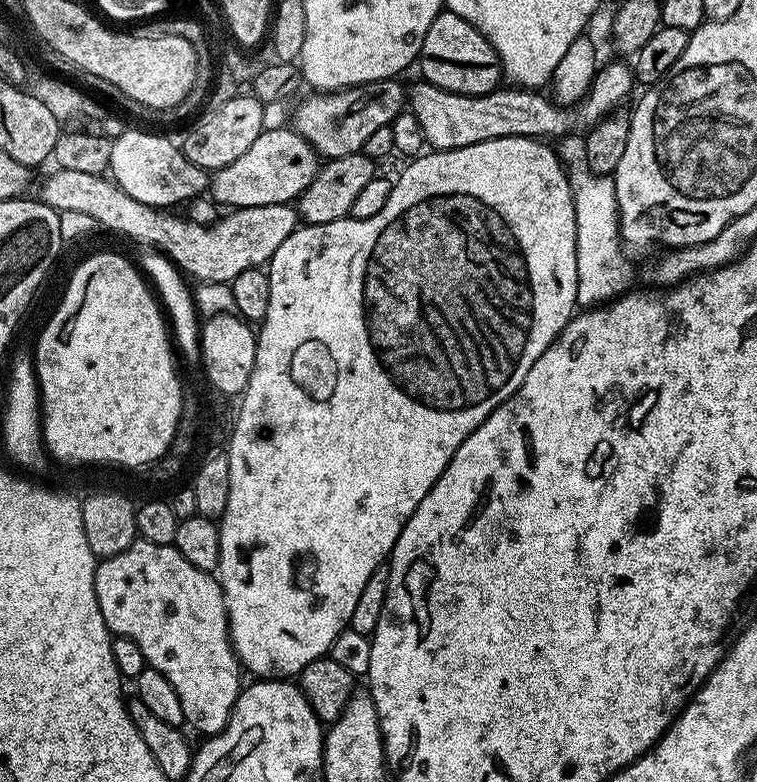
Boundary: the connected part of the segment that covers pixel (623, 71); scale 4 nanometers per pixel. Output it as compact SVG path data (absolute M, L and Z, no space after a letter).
M604 64L593 78L588 95L580 101L575 111L571 107L560 107L543 91L525 90L519 86L508 86L485 96L467 96L442 90L423 78L417 81L413 88L407 89L407 107L414 118L418 118L418 126L422 126L425 145L435 151L445 152L503 136L563 138L575 129L572 127L576 124L576 116L584 126L597 124L608 113L617 111L623 105L620 103L631 94L634 72L629 65L627 68L624 64Z

